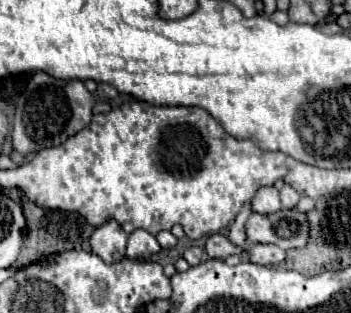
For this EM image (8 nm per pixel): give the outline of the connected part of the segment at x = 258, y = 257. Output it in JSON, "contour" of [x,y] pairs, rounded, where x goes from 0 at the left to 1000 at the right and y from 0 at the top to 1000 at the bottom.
{"contour":[[[718,783],[712,802],[707,802],[707,827],[718,840],[758,847],[758,853],[803,840],[809,821],[815,821],[815,808],[786,783]]]}

